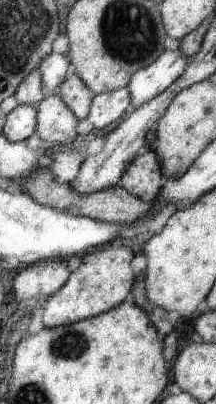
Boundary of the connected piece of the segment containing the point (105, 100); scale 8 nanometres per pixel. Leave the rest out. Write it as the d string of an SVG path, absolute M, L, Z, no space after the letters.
M127 87L95 94L87 115L88 121L92 123L94 128L104 129L126 113L126 107L130 102L130 92Z

